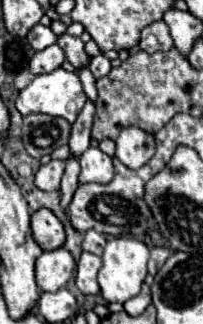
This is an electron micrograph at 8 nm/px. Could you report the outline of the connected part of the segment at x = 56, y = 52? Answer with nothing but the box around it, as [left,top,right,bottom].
[30,45,64,75]

